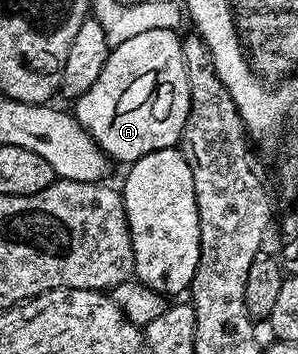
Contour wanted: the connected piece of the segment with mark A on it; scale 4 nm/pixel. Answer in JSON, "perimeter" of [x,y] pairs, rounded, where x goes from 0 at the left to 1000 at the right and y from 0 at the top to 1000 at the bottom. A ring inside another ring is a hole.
{"perimeter":[[[497,82],[497,93],[470,93],[433,116],[416,116],[416,127],[372,141],[362,172],[349,172],[336,218],[322,218],[322,232],[309,237],[309,251],[245,282],[248,333],[386,463],[433,466],[497,432],[523,432],[567,415],[594,418],[607,407],[611,367],[631,342],[638,305],[611,113],[614,102],[577,82]]]}

